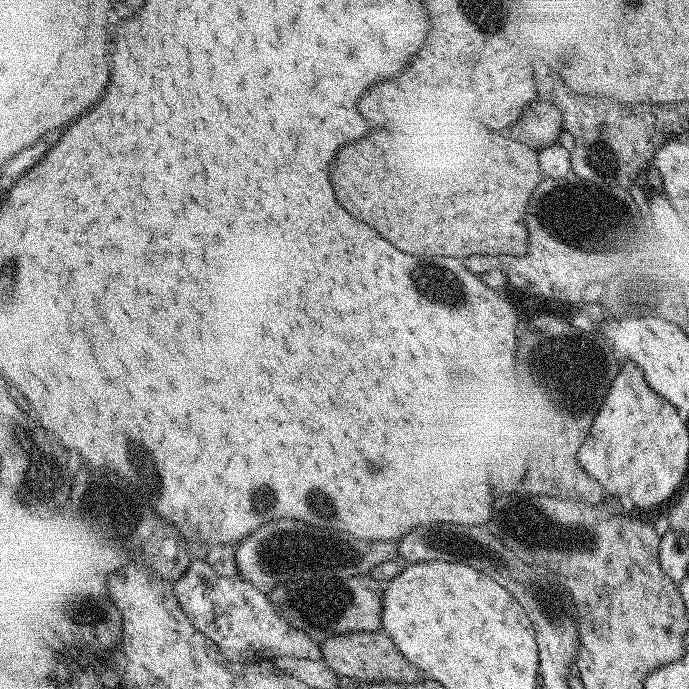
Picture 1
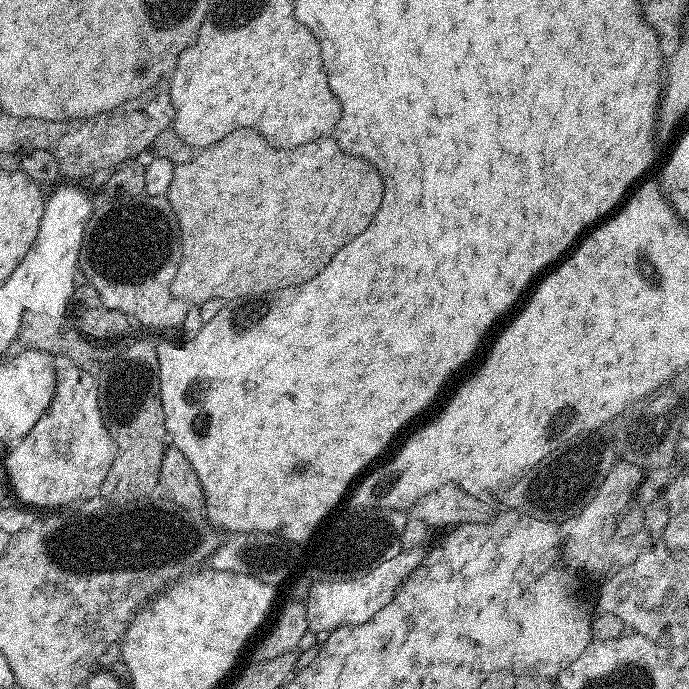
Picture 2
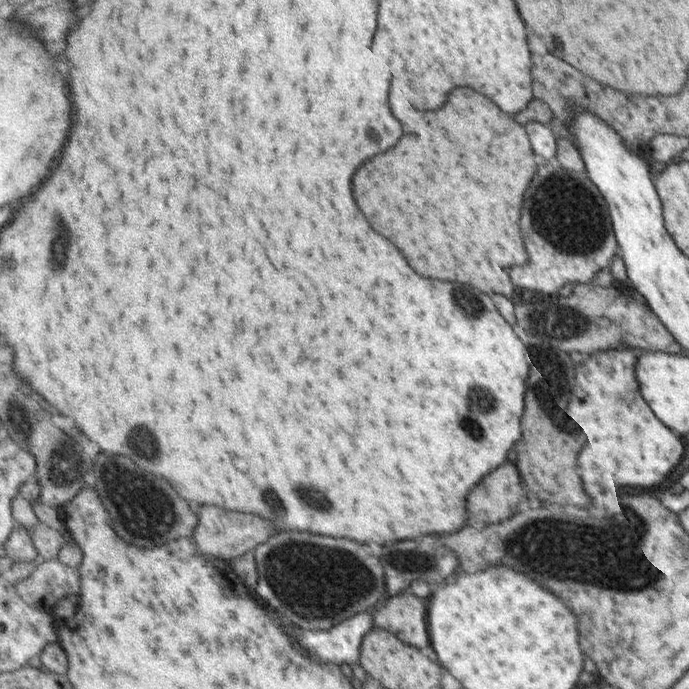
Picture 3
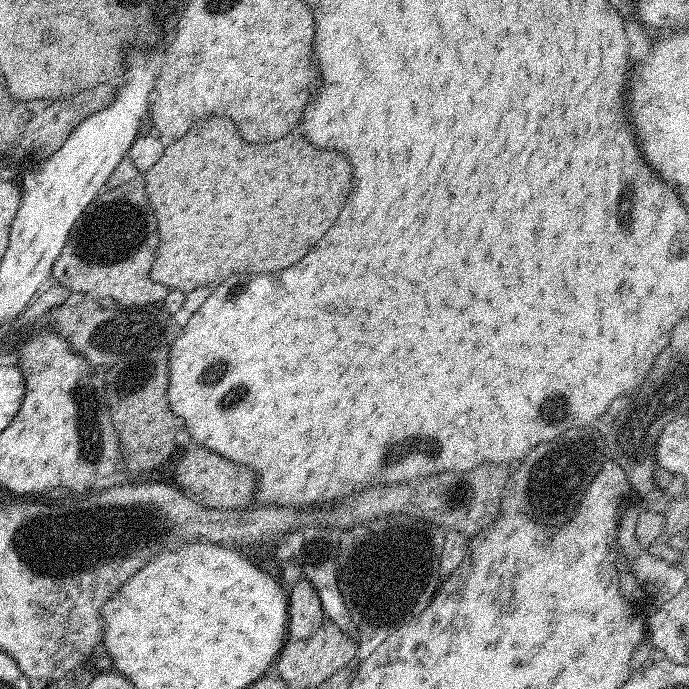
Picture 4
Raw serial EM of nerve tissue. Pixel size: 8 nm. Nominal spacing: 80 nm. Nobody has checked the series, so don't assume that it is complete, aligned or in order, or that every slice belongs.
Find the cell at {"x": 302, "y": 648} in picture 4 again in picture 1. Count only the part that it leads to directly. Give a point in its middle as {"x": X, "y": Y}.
{"x": 366, "y": 657}

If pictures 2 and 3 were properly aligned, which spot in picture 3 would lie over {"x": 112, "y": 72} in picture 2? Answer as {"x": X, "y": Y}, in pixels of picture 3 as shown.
{"x": 583, "y": 47}

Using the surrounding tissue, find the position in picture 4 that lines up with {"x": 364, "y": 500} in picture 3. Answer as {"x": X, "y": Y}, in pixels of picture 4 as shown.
{"x": 342, "y": 469}

